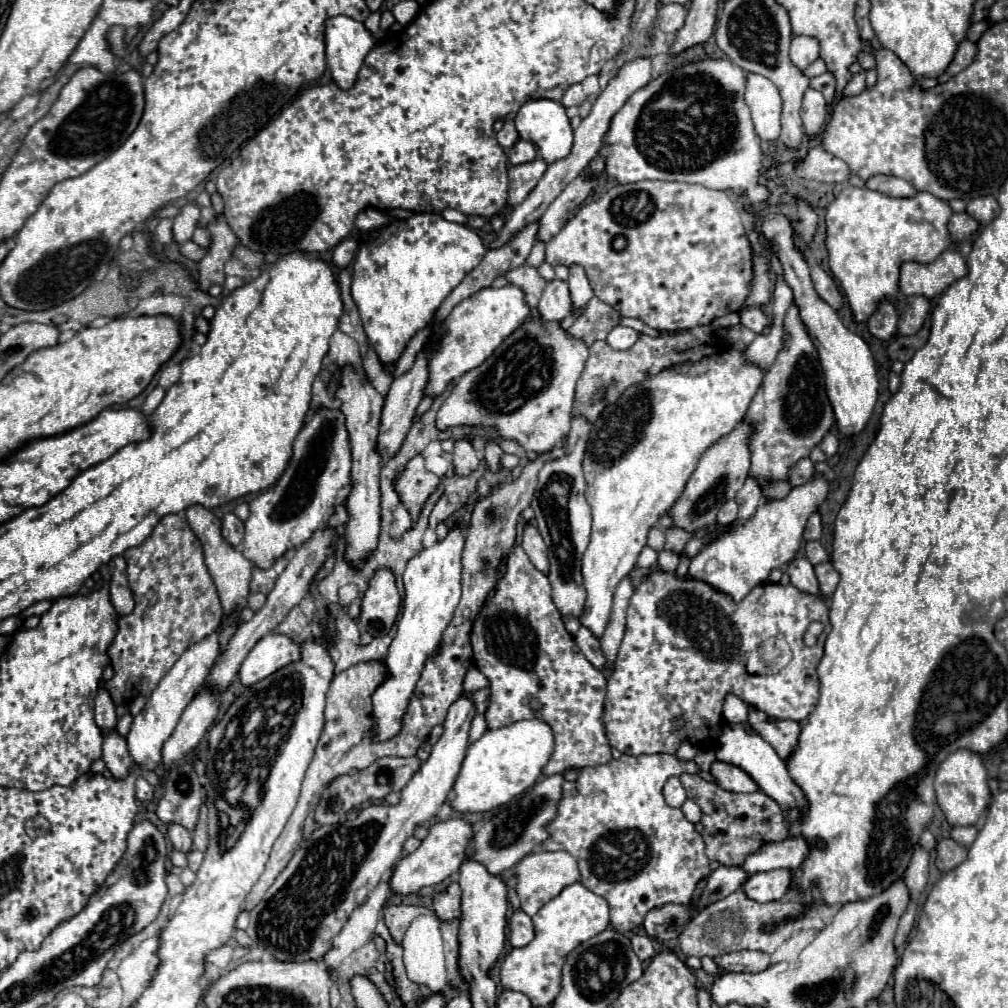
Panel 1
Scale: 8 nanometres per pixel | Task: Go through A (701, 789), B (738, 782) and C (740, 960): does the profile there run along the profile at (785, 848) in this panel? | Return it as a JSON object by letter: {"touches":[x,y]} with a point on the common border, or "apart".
{"A":{"touches":[760,848]},"B":"apart","C":"apart"}

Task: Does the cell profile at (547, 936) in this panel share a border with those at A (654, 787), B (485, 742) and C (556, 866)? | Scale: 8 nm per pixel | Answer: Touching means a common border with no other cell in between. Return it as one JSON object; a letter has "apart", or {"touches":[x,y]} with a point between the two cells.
{"A":{"touches":[601,896]},"B":"apart","C":{"touches":[556,895]}}

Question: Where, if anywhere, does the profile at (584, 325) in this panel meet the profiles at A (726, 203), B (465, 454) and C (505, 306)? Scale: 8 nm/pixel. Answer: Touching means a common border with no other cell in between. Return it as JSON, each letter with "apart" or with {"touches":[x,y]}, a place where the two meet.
{"A":{"touches":[608,305]},"B":"apart","C":"apart"}

